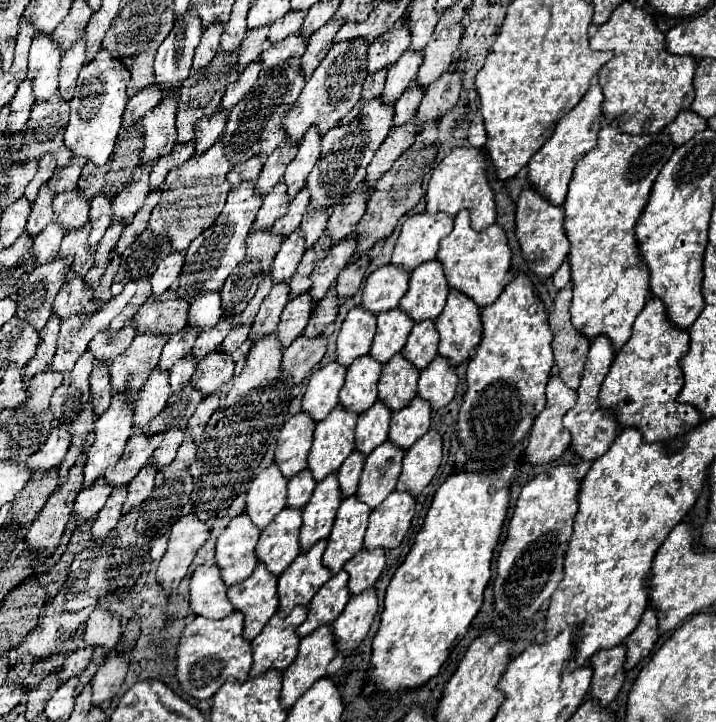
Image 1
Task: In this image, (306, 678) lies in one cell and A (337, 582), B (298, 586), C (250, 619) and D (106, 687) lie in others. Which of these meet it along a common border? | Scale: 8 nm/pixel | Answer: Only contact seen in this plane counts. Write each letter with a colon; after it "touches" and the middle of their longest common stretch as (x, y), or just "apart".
A: touches (315, 629)
B: apart
C: apart
D: apart

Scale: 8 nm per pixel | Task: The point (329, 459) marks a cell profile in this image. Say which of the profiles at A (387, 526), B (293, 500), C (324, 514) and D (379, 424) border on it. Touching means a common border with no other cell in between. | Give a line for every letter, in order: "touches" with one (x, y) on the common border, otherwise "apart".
A: apart
B: touches (311, 475)
C: touches (325, 476)
D: touches (354, 431)

